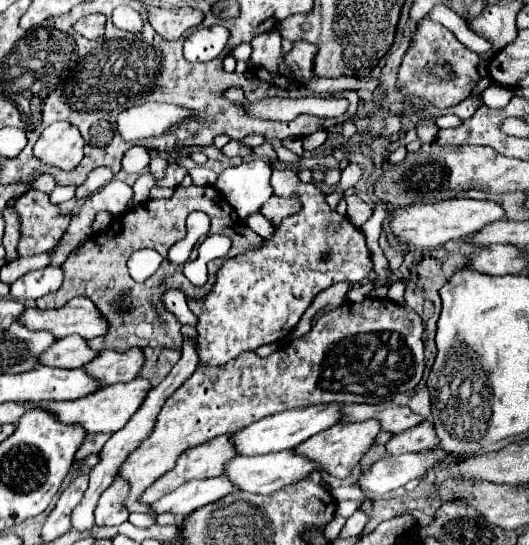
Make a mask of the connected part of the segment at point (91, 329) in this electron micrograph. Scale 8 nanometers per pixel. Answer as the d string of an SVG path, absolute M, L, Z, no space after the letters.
M85 296L71 298L63 308L57 310L27 308L21 316L21 324L31 330L49 330L57 338L79 334L91 340L109 330L109 324L105 324L105 318L97 306Z

